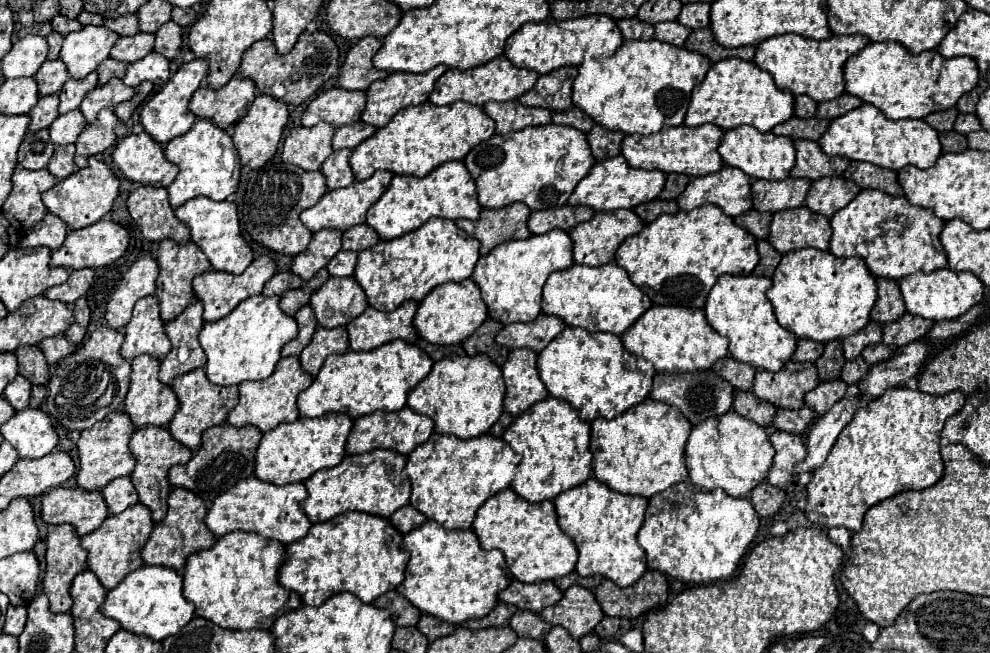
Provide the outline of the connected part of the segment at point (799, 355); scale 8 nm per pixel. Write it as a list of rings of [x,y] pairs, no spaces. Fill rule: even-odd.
[[[798,340],[796,352],[792,354],[794,362],[814,362],[820,358],[820,354],[824,352],[824,346],[820,342],[812,342],[812,340]]]

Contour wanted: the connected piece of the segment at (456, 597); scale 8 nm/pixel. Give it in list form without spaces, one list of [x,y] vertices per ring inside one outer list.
[[[426,520],[420,528],[404,534],[402,548],[410,554],[406,564],[406,578],[396,588],[404,598],[408,598],[422,614],[432,614],[452,624],[460,624],[464,620],[474,620],[486,616],[498,600],[498,592],[502,592],[508,584],[508,568],[500,550],[482,550],[476,534],[472,530],[446,530],[434,520]]]

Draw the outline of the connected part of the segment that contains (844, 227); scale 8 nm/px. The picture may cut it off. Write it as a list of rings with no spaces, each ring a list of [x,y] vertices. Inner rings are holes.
[[[862,190],[848,206],[830,218],[834,256],[858,256],[876,278],[900,280],[914,272],[932,272],[946,268],[946,252],[940,244],[944,220],[932,210],[910,204],[906,198],[888,196],[880,190]]]

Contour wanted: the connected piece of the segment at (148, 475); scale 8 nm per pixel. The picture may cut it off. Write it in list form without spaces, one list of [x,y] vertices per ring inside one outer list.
[[[154,426],[136,430],[130,438],[128,448],[130,448],[132,456],[136,458],[136,466],[130,474],[130,480],[138,492],[138,500],[140,500],[140,504],[144,504],[150,510],[152,520],[160,522],[166,516],[166,498],[168,498],[168,492],[172,490],[172,486],[168,482],[168,470],[174,464],[186,464],[192,458],[192,450],[186,448],[184,444],[176,442],[166,428],[154,428]]]

